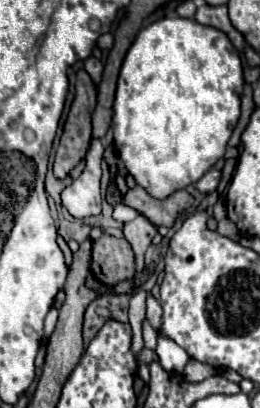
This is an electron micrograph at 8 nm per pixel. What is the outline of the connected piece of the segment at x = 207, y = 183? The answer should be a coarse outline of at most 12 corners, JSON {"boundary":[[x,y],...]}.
{"boundary":[[208,171],[198,183],[200,193],[218,187],[220,171]]}

